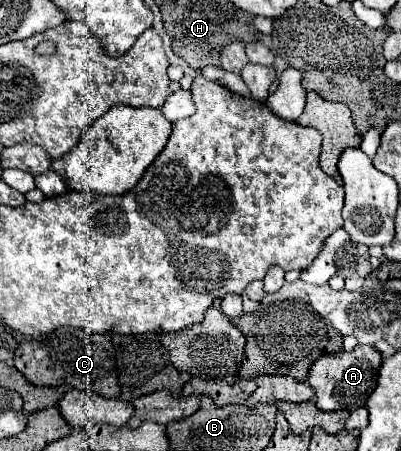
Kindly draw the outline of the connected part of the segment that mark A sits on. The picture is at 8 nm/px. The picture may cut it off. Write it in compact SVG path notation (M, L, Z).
M357 343L353 351L343 349L317 359L307 373L309 377L305 379L305 383L309 383L315 389L317 409L329 413L329 411L341 411L341 409L355 411L357 407L365 407L369 395L377 387L381 361L383 357L375 349L375 345L361 345L361 343Z

